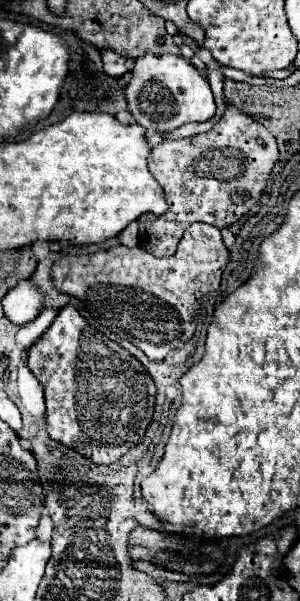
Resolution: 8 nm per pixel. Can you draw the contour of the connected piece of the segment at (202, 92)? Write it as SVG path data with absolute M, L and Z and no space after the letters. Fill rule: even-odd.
M146 54L134 60L132 80L126 86L128 110L146 130L176 130L186 122L202 122L214 116L216 104L210 84L188 60L172 54Z

